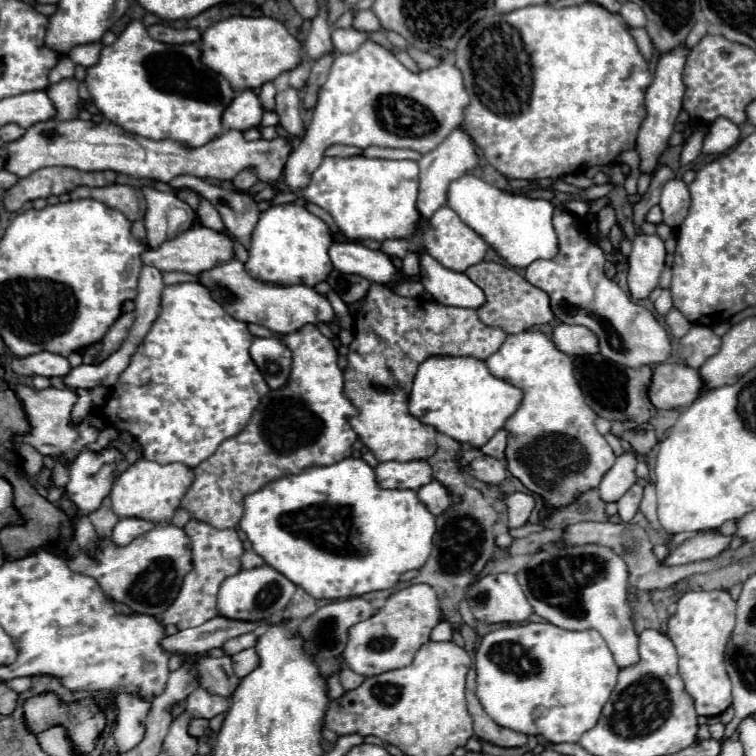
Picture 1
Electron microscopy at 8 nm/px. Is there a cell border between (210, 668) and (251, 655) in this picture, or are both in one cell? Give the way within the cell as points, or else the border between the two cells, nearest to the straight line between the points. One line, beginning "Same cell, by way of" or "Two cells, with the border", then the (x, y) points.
Two cells, with the border (231, 656), (234, 673), (236, 673), (236, 675), (240, 677), (241, 680)

